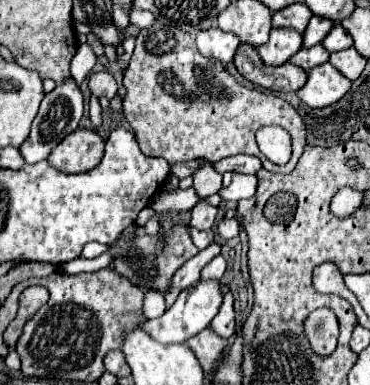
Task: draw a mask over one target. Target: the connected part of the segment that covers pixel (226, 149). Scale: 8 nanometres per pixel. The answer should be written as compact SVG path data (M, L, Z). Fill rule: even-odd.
M154 23L150 29L140 29L138 39L136 39L136 49L132 55L132 61L124 73L124 117L134 129L134 135L138 137L140 149L148 157L164 157L170 165L182 163L182 161L192 161L192 159L206 159L206 161L220 161L230 155L254 155L262 161L266 171L272 173L292 173L302 149L306 145L306 127L298 111L288 105L284 99L272 95L272 93L262 93L258 89L248 89L240 85L220 61L216 59L206 59L198 53L194 39L176 29L176 27L166 27L162 23ZM266 125L280 125L282 129L288 131L292 137L292 157L286 165L276 165L270 159L266 159L258 145L256 145L256 131Z

